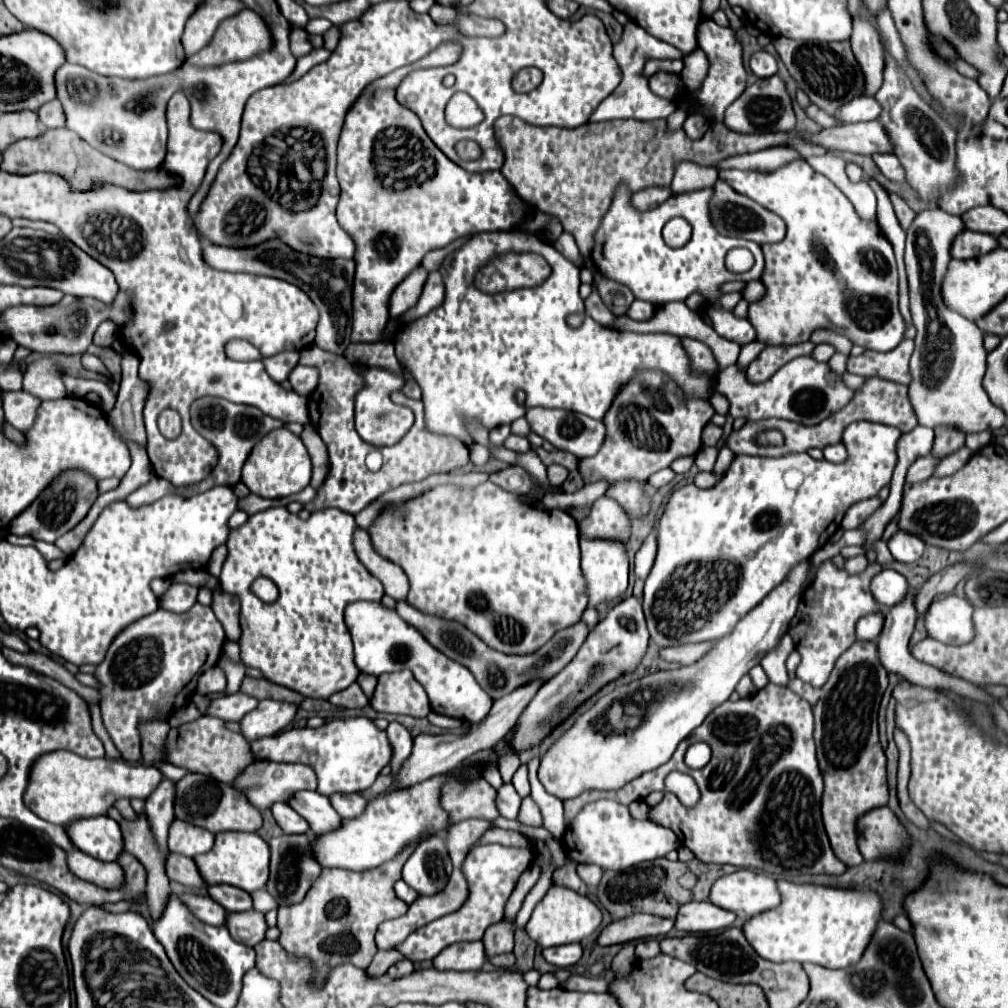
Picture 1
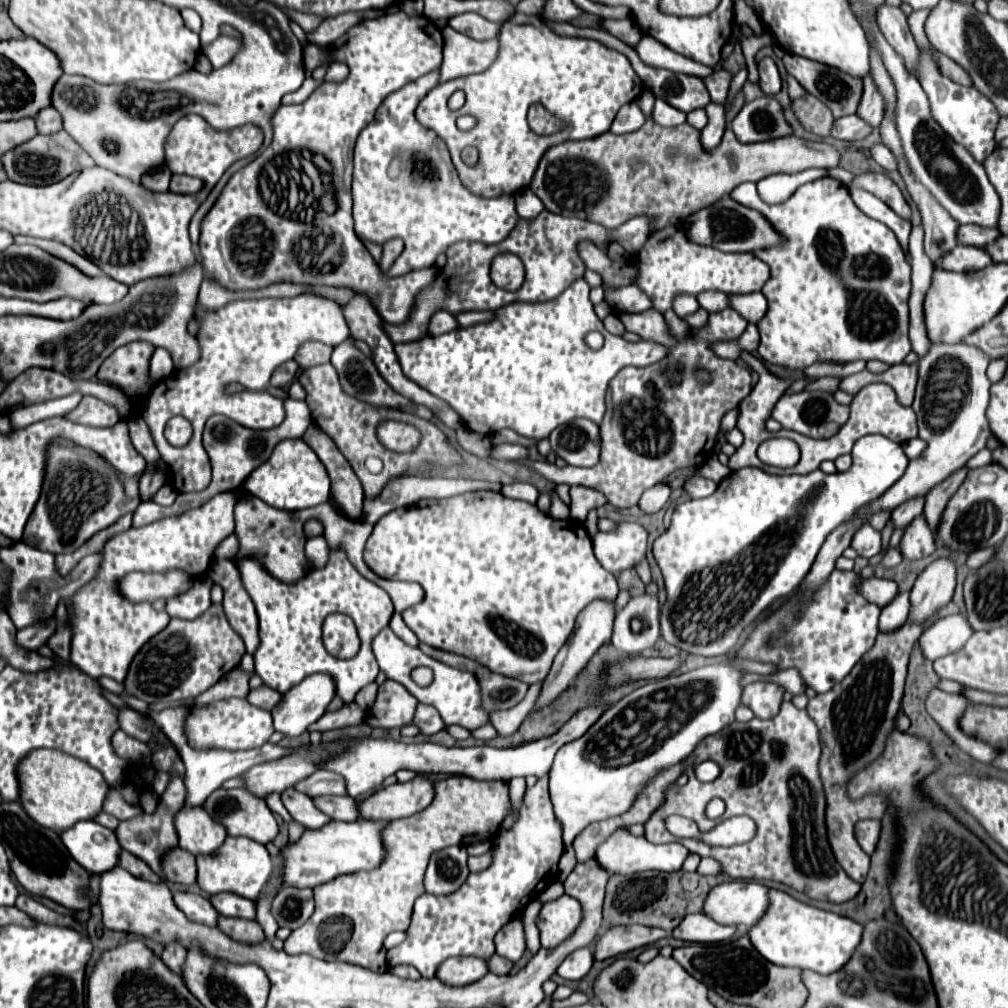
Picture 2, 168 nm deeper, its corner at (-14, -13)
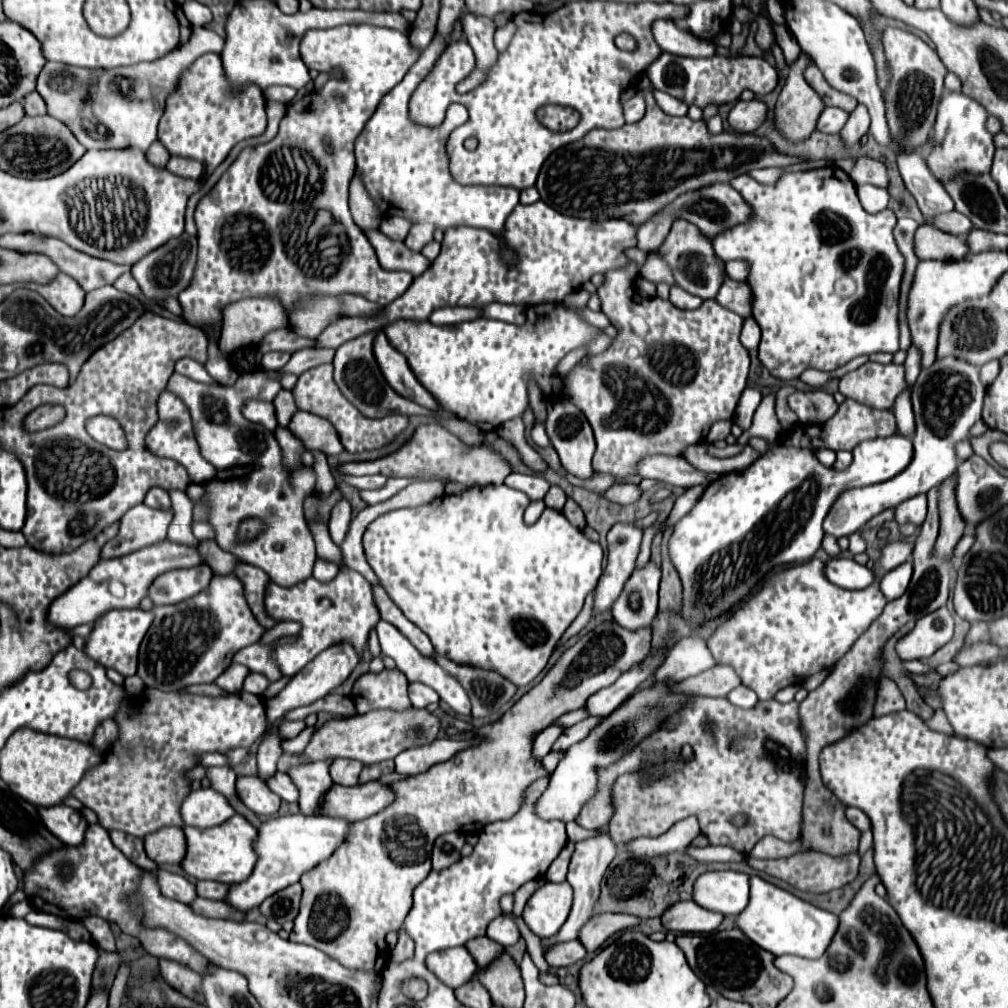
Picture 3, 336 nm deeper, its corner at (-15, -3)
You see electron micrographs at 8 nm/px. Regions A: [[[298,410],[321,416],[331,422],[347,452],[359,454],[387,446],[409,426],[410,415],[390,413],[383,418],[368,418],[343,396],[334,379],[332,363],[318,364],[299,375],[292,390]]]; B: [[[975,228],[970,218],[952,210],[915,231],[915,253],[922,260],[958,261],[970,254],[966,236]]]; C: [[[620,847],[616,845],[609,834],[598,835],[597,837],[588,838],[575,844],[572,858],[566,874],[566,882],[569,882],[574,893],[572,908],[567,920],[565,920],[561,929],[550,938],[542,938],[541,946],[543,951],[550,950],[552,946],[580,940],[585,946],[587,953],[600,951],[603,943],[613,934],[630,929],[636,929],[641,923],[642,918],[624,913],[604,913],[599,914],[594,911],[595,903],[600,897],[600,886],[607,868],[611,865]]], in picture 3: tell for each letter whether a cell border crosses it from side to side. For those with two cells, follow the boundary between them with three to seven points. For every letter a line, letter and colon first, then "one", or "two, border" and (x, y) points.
A: one
B: two, border (932, 222), (943, 231), (965, 238)
C: two, border (596, 913), (579, 931), (578, 939)

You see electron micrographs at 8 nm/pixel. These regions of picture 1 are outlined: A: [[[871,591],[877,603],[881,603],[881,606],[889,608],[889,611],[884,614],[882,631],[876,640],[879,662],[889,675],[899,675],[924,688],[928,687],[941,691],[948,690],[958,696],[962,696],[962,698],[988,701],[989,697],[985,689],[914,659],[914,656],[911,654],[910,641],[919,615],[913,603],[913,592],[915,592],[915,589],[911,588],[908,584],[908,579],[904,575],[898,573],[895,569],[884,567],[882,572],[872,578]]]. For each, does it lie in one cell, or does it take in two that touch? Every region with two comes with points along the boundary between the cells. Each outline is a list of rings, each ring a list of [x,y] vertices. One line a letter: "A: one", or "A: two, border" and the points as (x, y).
A: two, border (911, 588), (903, 600), (888, 607)

